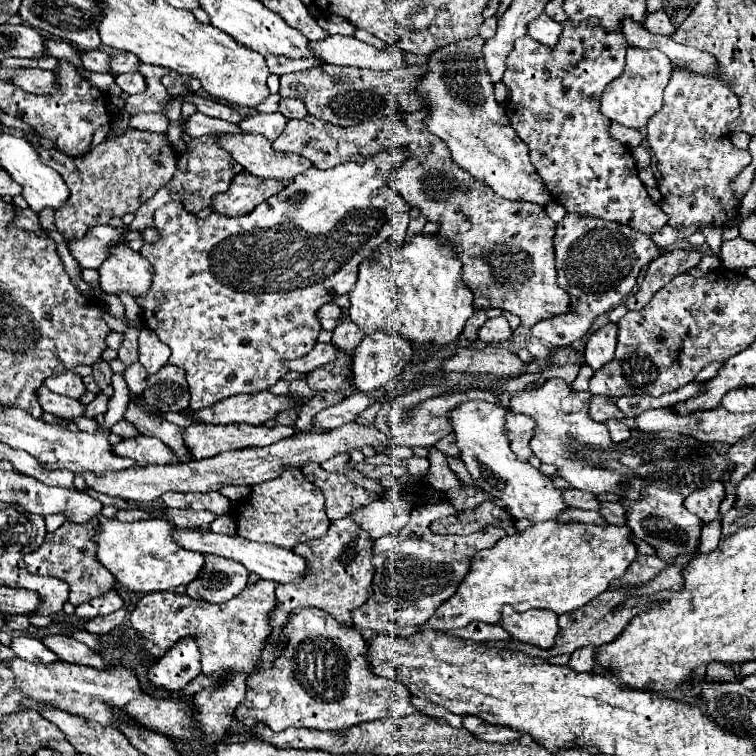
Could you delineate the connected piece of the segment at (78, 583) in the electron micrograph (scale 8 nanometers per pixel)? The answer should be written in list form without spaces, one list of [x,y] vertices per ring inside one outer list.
[[[98,518],[86,522],[86,524],[74,524],[74,522],[64,522],[56,532],[46,534],[44,544],[40,548],[36,548],[34,552],[24,556],[24,562],[28,566],[28,570],[32,574],[40,574],[40,576],[56,576],[60,580],[64,580],[70,586],[70,596],[68,602],[72,606],[80,606],[96,596],[102,596],[106,592],[110,592],[114,588],[114,576],[102,566],[96,564],[94,556],[92,556],[92,548],[94,546],[94,534],[100,530],[100,522]]]

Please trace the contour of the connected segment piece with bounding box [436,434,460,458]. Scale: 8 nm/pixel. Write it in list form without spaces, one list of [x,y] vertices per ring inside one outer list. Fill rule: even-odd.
[[[450,434],[450,436],[446,436],[446,438],[442,438],[438,444],[436,444],[438,448],[442,448],[448,456],[454,456],[454,458],[460,458],[460,450],[458,450],[458,446],[456,446],[456,436],[454,434]]]

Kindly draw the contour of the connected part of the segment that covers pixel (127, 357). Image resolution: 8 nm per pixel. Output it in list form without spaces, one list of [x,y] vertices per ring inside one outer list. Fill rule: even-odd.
[[[128,328],[124,334],[124,344],[118,350],[118,358],[122,360],[122,364],[130,366],[138,360],[138,330],[136,328]]]

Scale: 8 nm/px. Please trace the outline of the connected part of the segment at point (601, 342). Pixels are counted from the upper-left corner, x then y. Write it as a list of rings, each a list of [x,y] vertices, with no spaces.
[[[608,322],[588,338],[584,348],[584,360],[592,370],[598,370],[612,360],[616,348],[616,336],[618,336],[618,326]]]

